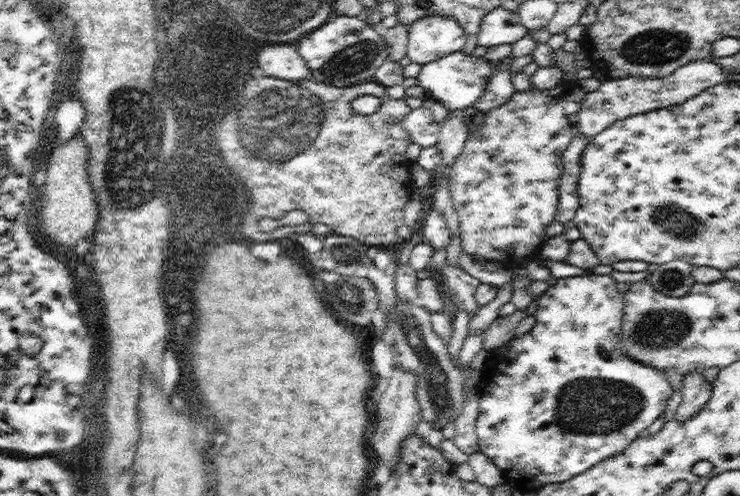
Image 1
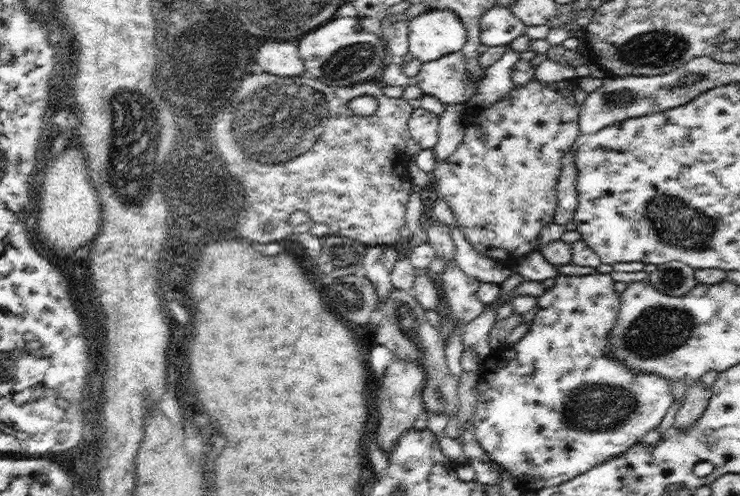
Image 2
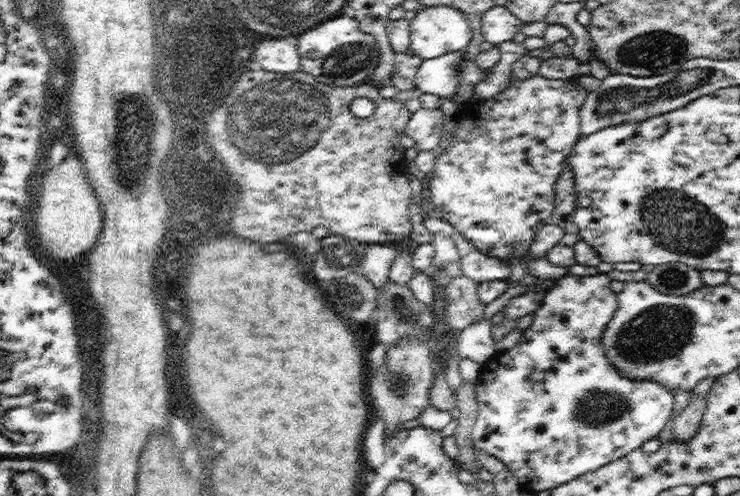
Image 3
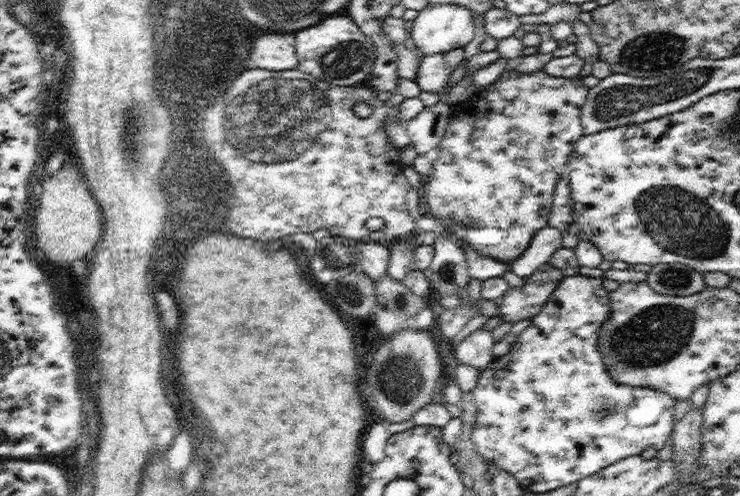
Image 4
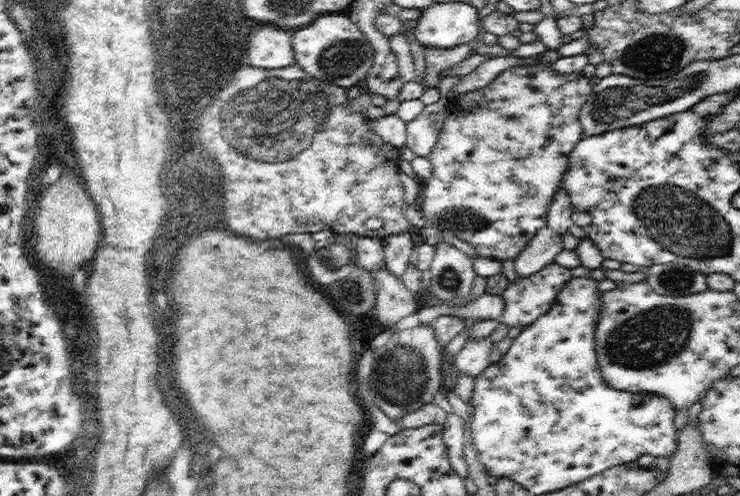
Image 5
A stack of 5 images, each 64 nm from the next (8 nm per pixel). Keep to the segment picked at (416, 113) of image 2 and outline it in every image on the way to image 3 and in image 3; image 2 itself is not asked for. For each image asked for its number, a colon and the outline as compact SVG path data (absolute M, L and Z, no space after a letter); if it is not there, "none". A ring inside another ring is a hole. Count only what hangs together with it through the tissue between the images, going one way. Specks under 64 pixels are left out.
3: M419 108L417 112L413 112L403 134L413 138L413 142L417 142L415 144L417 152L429 152L429 150L437 148L441 142L441 136L443 136L441 108L437 108L437 110Z

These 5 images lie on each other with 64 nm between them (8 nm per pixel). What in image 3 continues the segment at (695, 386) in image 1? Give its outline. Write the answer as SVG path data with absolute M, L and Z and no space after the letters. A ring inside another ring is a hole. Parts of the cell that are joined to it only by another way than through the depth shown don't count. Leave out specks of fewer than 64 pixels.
M691 394L687 406L679 412L679 416L673 422L671 436L675 442L687 444L693 440L693 436L697 434L697 428L701 424L705 408L707 408L707 396L693 396Z

